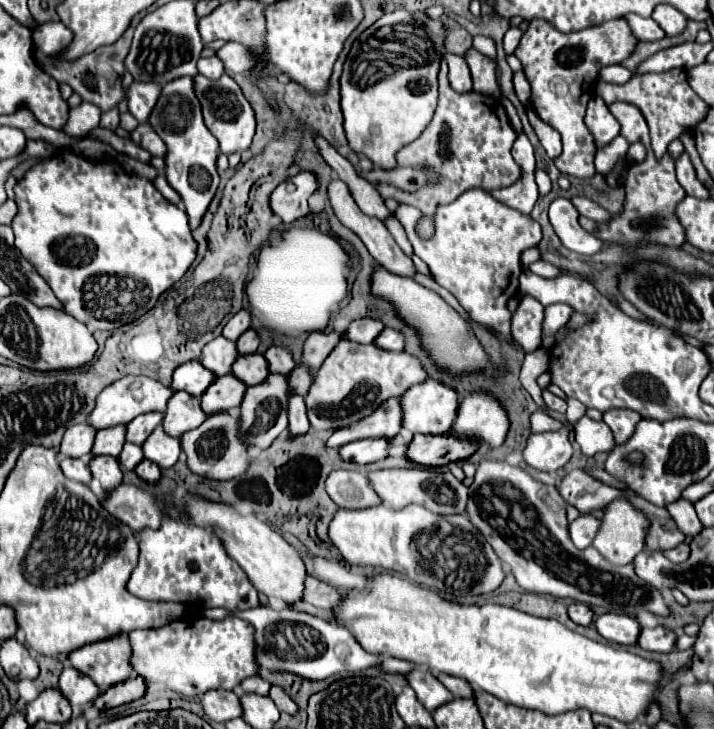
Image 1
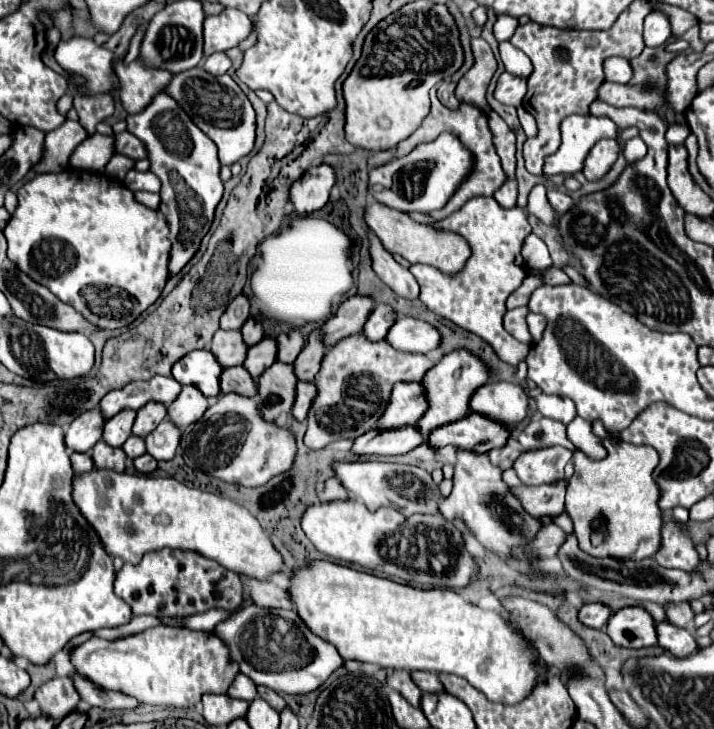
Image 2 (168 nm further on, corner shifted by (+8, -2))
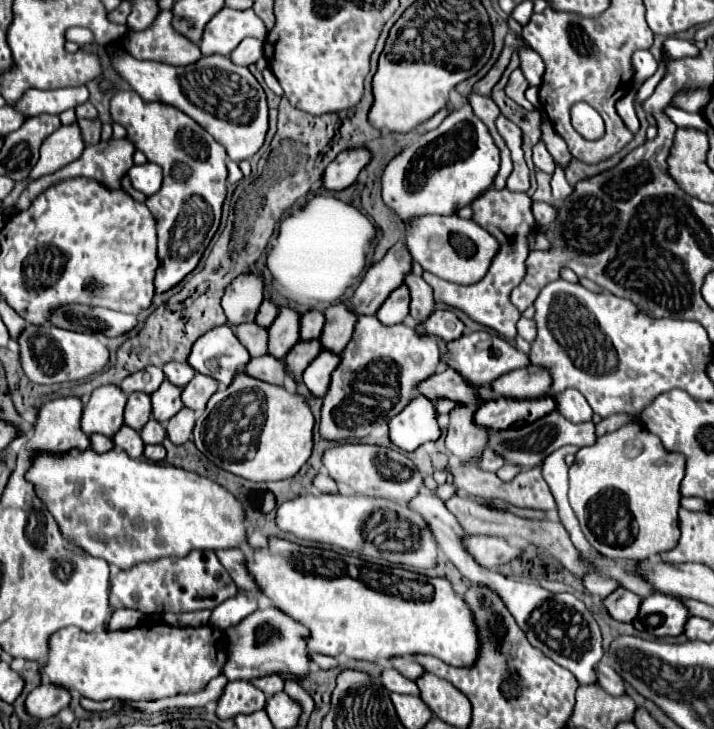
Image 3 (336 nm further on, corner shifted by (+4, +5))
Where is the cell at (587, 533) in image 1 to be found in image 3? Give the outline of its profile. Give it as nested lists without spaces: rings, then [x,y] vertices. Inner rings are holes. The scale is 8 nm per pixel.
[[[463,536],[461,544],[465,552],[479,566],[485,566],[485,568],[495,568],[521,554],[521,548],[515,548],[507,544],[505,538],[497,538],[497,536]]]

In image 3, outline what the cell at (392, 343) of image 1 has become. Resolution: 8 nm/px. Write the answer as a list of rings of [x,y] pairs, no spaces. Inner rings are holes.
[[[435,310],[425,324],[417,326],[417,330],[421,334],[431,334],[431,336],[441,336],[441,340],[451,342],[457,340],[459,336],[463,336],[465,324],[455,316],[455,312],[451,310]]]

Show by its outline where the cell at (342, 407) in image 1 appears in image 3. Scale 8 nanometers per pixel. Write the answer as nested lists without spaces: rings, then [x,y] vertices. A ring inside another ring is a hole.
[[[359,316],[351,342],[341,354],[341,364],[331,376],[331,386],[323,398],[319,432],[325,440],[363,438],[373,424],[383,424],[397,416],[417,394],[417,384],[433,376],[439,368],[439,348],[429,336],[421,336],[405,324],[385,326],[377,316]]]

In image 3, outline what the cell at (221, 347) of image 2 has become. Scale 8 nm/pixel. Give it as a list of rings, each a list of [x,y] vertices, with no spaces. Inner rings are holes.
[[[251,322],[251,324],[235,326],[235,332],[237,338],[243,342],[243,346],[249,350],[251,358],[259,358],[267,354],[267,340],[269,340],[267,328],[261,328],[255,322]]]

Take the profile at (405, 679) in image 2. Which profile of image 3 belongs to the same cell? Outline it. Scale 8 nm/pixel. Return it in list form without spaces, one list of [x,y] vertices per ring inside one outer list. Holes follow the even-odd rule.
[[[385,668],[381,674],[381,684],[389,690],[389,692],[397,692],[397,694],[419,694],[419,688],[413,680],[407,680],[405,676],[401,676],[395,668]]]

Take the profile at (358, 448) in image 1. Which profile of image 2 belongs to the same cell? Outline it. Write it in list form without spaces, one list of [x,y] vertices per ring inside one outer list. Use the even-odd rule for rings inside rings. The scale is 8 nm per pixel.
[[[401,427],[393,431],[369,431],[353,441],[351,451],[355,455],[401,455],[421,443],[421,435],[415,427]]]

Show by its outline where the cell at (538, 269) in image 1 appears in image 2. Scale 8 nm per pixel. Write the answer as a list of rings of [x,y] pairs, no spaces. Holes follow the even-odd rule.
[[[549,267],[545,271],[541,271],[541,277],[544,277],[544,284],[560,285],[570,283],[570,278],[560,269],[556,267]]]

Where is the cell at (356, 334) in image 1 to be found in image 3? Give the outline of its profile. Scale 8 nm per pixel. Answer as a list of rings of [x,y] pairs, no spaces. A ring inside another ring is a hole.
[[[401,284],[397,290],[393,290],[389,294],[389,298],[383,302],[383,306],[377,312],[377,318],[383,324],[401,324],[405,320],[405,316],[409,314],[409,288],[405,284]]]

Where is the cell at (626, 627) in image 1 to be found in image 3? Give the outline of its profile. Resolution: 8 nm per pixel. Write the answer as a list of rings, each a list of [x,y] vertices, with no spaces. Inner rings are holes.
[[[653,594],[643,600],[633,626],[655,636],[679,636],[685,632],[685,620],[689,616],[689,608],[679,598]]]

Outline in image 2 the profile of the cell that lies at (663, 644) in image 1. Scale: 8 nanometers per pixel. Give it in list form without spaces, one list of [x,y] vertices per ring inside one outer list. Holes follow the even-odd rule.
[[[657,623],[657,645],[679,659],[689,657],[697,649],[693,633],[671,623]]]

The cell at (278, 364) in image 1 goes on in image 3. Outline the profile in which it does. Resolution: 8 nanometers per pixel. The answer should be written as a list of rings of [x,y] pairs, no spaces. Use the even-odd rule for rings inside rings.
[[[309,310],[301,316],[301,338],[311,340],[319,338],[325,324],[325,314],[321,310]]]

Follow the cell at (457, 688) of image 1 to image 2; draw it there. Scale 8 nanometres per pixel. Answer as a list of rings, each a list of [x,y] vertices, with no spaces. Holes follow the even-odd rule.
[[[413,671],[413,681],[425,693],[443,693],[445,691],[439,675],[431,673],[431,671]]]

